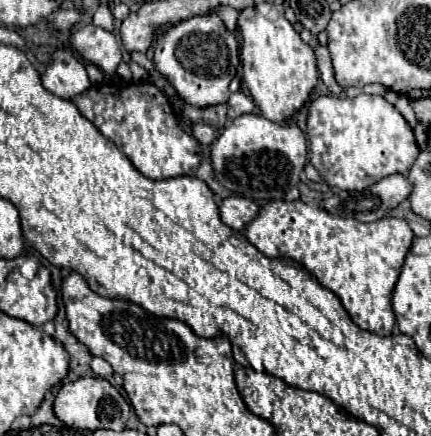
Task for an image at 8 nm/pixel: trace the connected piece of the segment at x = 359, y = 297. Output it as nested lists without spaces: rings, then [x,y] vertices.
[[[272,201],[266,207],[260,209],[258,217],[250,221],[244,229],[244,235],[254,243],[256,249],[260,249],[266,257],[282,257],[292,259],[300,265],[304,265],[322,287],[328,287],[334,295],[338,295],[340,303],[352,317],[352,321],[360,329],[368,329],[380,337],[392,335],[392,329],[396,325],[396,317],[392,311],[392,291],[398,281],[400,269],[404,265],[406,253],[414,243],[414,233],[408,227],[404,219],[396,217],[384,217],[374,223],[360,223],[356,219],[342,219],[336,215],[326,213],[318,205],[306,205],[302,201]]]

